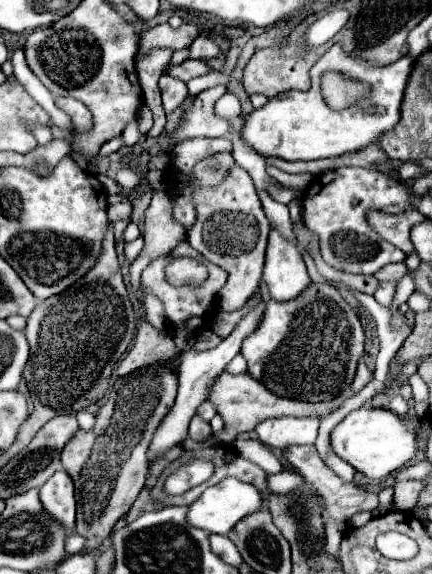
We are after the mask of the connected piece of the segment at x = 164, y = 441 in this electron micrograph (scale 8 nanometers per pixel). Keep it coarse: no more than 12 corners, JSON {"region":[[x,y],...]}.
{"region":[[268,292],[220,346],[182,352],[176,404],[148,458],[184,442],[214,380],[258,326]]}

